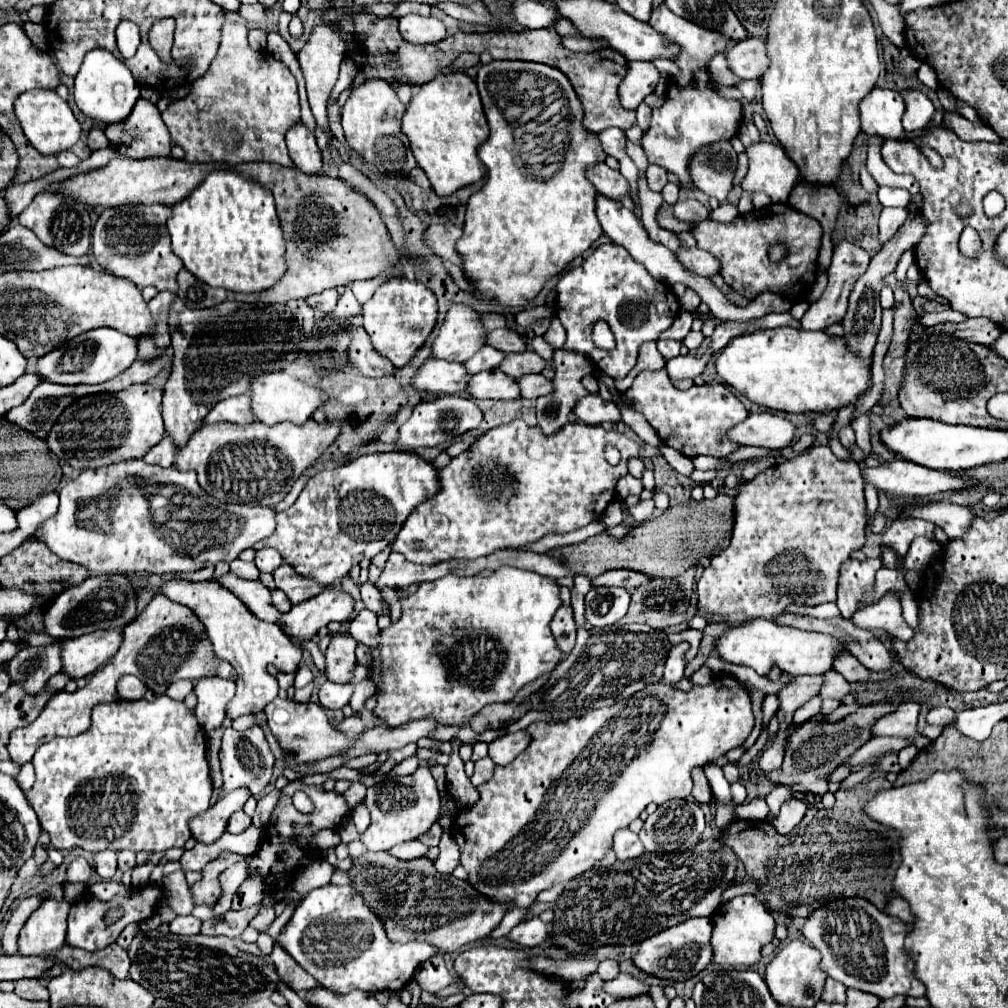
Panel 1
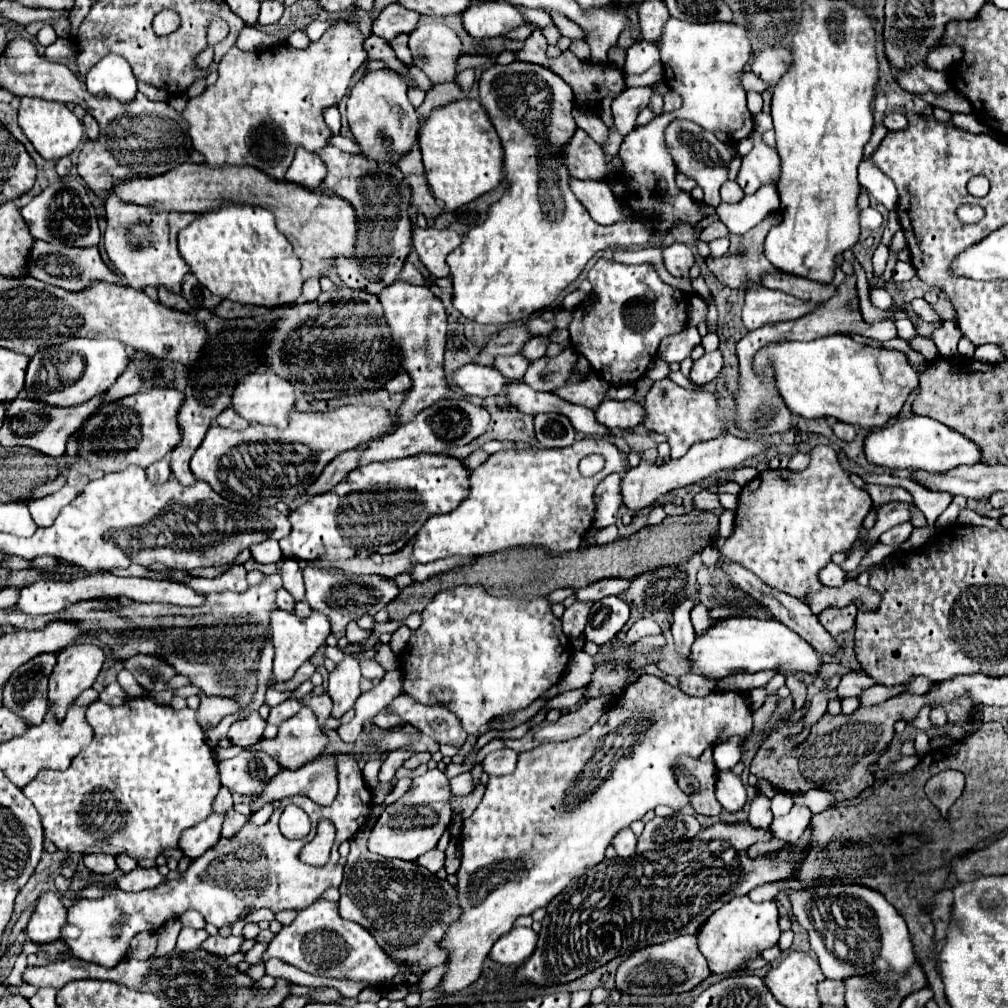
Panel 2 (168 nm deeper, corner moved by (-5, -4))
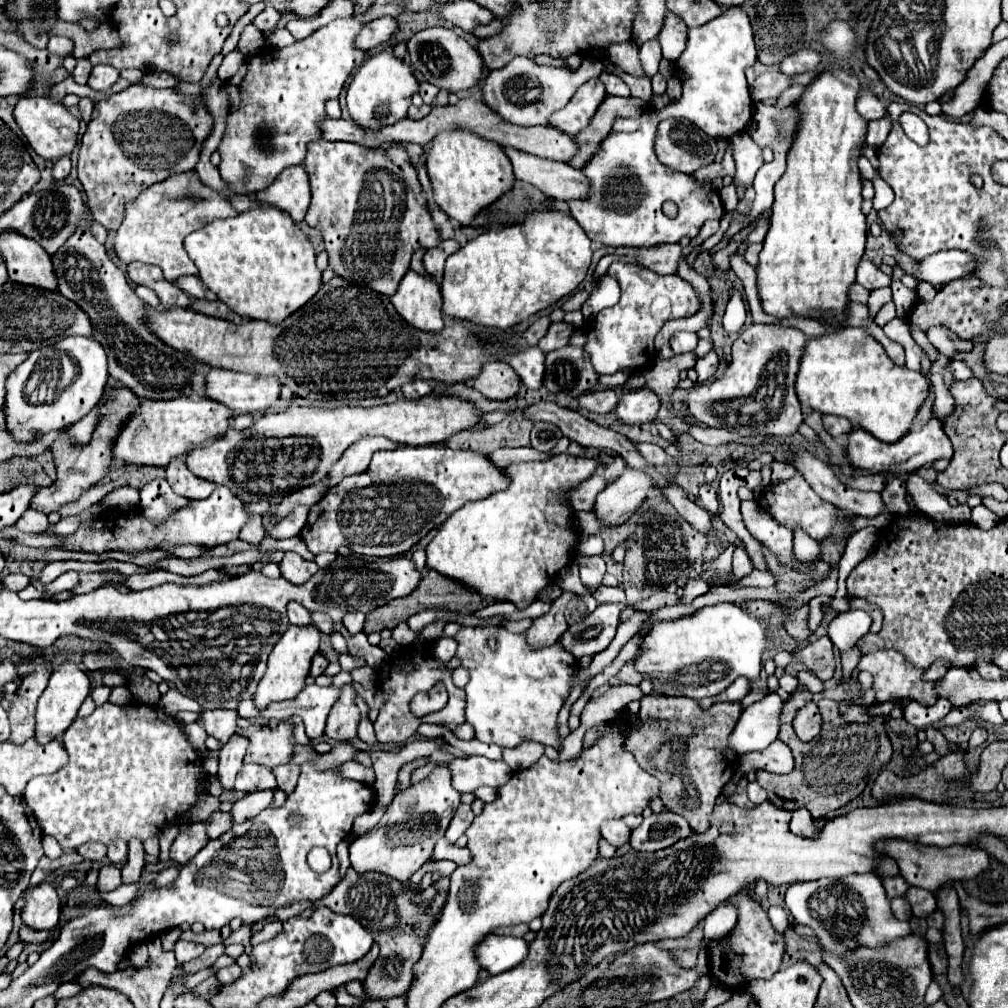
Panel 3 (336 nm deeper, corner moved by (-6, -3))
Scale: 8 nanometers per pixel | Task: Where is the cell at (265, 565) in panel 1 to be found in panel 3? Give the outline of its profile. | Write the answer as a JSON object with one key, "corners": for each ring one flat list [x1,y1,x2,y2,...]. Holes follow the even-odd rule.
{"corners":[[255,515,255,519,251,519,251,523,247,523,247,527,243,527,241,539,247,541,247,543,251,543,253,547,257,547,265,539,265,531,263,531,263,525,259,523,257,515]]}

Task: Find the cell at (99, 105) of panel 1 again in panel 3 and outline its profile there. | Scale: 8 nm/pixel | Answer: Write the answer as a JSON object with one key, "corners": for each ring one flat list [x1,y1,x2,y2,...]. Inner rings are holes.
{"corners":[[95,65,87,85,93,91,109,91,117,81,119,81,119,69,111,65]]}

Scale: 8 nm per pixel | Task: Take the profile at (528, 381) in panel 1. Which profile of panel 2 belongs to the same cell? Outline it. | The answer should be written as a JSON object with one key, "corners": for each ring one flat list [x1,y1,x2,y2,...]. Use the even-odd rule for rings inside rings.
{"corners":[[592,374,590,378,582,380,582,382,568,382,564,388,560,388,556,394,572,404,582,404,586,408,596,408,604,398,606,398,606,392,610,390,612,386,606,384,606,380,602,380,600,376]]}

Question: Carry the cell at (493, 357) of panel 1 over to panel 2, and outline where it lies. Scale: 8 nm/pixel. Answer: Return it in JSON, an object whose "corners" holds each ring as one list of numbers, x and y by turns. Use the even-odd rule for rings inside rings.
{"corners":[[514,354,514,356,498,356,494,366,510,380,510,382,522,382,522,376,526,374,526,368,530,366,530,362,522,356,522,354]]}

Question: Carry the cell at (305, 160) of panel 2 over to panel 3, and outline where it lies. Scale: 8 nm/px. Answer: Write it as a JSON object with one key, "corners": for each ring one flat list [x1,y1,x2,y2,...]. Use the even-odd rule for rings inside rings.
{"corners":[[303,165,287,167,267,191,257,193,259,203,267,203,279,207,281,211,287,211,297,223,303,221,309,207,309,199,309,175]]}

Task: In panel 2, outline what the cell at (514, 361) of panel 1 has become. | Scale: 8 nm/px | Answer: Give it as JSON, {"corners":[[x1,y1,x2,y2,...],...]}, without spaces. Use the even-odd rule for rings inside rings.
{"corners":[[568,346,562,354,554,358,544,356,542,360,536,360,528,366,524,382,540,392,556,392,558,388,562,388,562,384,572,378,576,360,578,352,572,346]]}

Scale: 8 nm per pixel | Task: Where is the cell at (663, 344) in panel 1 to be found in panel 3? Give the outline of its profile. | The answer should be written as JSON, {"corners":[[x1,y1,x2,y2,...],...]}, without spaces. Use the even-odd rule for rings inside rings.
{"corners":[[677,331,673,337,671,337,671,349,673,353,681,355,681,353,689,353,689,351,695,351,697,347,697,333,687,333,687,331]]}

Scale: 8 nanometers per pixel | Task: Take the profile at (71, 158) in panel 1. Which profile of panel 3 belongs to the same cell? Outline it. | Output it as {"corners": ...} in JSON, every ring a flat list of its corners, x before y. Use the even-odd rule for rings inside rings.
{"corners":[[61,157,55,161,55,165,53,165,53,177,55,179,59,179,59,181,65,179,69,175,69,171,71,171,71,159,69,157]]}

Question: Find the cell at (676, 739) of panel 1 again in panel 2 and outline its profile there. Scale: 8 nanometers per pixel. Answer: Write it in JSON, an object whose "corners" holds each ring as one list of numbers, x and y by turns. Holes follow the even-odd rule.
{"corners":[[644,674,636,684,628,686,626,692,616,700,616,704,606,710,602,714,602,718,584,734,576,736,576,738,570,738,566,742,544,742,524,754,518,756,518,766,512,774,508,776,492,776,488,780,488,786,486,786,486,792,478,804,478,808,474,810,474,814,470,818,464,820,462,824,462,834,460,834,460,844,462,844,462,864,460,864,460,870,456,872,458,876,458,904,462,904,462,920,458,920,458,924,454,924,452,928,446,930,446,936,442,936,442,948,446,948,450,952,450,960,446,960,448,968,442,976,442,982,440,982,440,988,448,994,452,992,458,992,462,988,468,988,470,984,474,984,480,974,482,974,482,966,494,946,494,942,512,930,512,924,518,916,530,916,534,910,538,908,544,908,556,894,560,894,568,882,572,878,578,878,582,874,586,874,586,870,590,870,594,864,602,862,604,860,604,850,610,846,614,834,618,834,622,828,630,826,634,820,640,820,648,810,654,810,658,804,666,804,674,810,680,810,688,804,688,794,684,794,678,784,676,784,676,776,674,776,674,760,682,754,686,756,700,756,708,746,712,744,720,744,724,742,728,736,732,734,738,734,738,736,750,736,752,732,752,710,748,708,746,700,742,694,738,692,712,692,704,698,692,698,688,694,684,694,680,688,674,688,670,686,668,682,656,678,656,676,648,676]]}

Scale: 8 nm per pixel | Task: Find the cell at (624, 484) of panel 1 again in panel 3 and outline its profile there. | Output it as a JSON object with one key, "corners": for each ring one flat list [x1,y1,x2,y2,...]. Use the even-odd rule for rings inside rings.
{"corners":[[595,473,591,479,587,479,585,483,581,483,579,487,575,487,575,491,571,493,571,507,575,507,575,511,593,511,597,495,605,487,607,487,605,477,599,475,599,473]]}

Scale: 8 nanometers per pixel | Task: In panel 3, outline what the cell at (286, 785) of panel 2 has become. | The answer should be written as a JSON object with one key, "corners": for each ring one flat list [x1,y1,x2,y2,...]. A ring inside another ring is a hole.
{"corners":[[265,789,265,791,255,791,245,795,243,799,239,799,237,803,233,803,231,815,235,819,235,823,243,823,255,815,259,815,263,809,269,807,269,803,273,801,275,789]]}

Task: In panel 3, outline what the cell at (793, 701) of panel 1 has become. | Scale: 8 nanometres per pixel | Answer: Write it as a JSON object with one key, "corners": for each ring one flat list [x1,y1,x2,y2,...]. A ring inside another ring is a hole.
{"corners":[[875,651,863,655,857,663,857,673,869,671,873,675,873,691,877,701,911,697,923,705,931,705,937,699,933,683,921,681,923,669,911,667,897,651]]}

